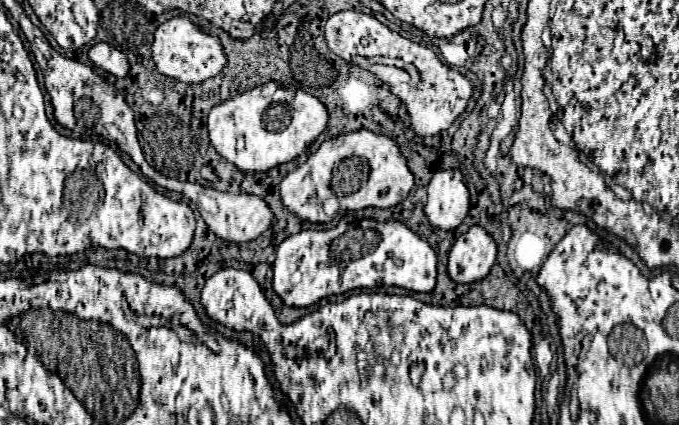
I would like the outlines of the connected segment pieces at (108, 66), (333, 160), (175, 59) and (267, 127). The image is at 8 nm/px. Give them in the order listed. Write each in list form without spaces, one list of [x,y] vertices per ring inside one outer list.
[[[99,42],[99,44],[93,44],[89,48],[89,60],[97,66],[101,66],[103,70],[111,72],[113,76],[117,78],[123,78],[127,76],[129,72],[129,62],[127,62],[127,56],[123,52],[119,52],[117,48],[109,46],[107,42]]]
[[[357,130],[357,132],[339,134],[337,138],[323,142],[319,146],[319,150],[307,158],[305,164],[301,164],[293,172],[289,172],[285,176],[285,180],[281,182],[281,200],[301,220],[331,222],[335,216],[327,214],[333,210],[333,208],[329,208],[329,204],[337,204],[337,214],[347,212],[347,210],[363,210],[369,206],[391,208],[409,196],[413,184],[415,184],[415,178],[407,166],[407,158],[401,154],[401,148],[393,138],[389,138],[385,134],[375,134],[371,130]]]
[[[185,16],[171,18],[155,30],[155,42],[151,44],[151,56],[153,56],[155,66],[161,74],[181,80],[181,82],[189,82],[189,84],[203,82],[207,78],[217,76],[223,70],[223,66],[227,64],[227,58],[223,54],[219,38],[201,32]]]
[[[267,82],[235,98],[229,98],[209,112],[207,130],[215,150],[243,172],[267,172],[301,156],[311,142],[327,128],[329,112],[313,94]]]

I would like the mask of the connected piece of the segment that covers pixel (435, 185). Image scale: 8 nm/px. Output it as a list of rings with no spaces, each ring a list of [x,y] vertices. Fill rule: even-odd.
[[[439,170],[433,174],[429,186],[427,186],[427,204],[425,204],[425,214],[431,222],[431,226],[441,228],[441,230],[455,230],[467,216],[471,200],[469,200],[469,190],[463,182],[461,170]]]

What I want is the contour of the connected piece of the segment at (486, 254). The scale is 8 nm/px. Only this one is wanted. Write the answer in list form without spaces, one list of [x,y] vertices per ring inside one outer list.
[[[471,226],[449,252],[449,276],[459,284],[483,280],[497,260],[497,244],[481,226]]]

